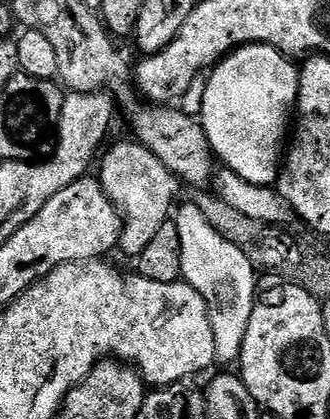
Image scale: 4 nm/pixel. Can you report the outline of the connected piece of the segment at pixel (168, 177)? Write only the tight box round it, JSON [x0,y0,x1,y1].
[99,139,179,259]

